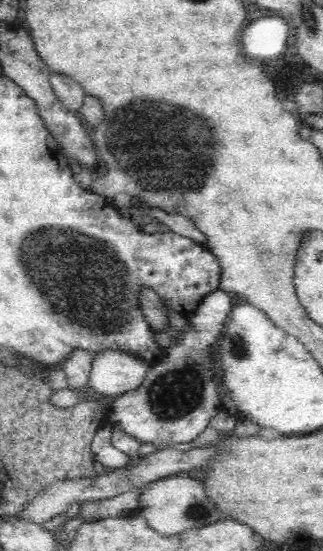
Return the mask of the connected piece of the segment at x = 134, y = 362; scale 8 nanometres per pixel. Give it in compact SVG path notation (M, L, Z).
M102 350L93 354L88 386L102 396L120 396L136 390L144 382L149 365L137 355L121 350Z

